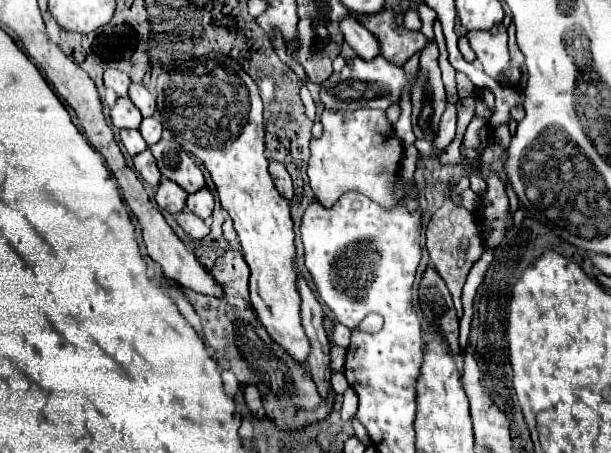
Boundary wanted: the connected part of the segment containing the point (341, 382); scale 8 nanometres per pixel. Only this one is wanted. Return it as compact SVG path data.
M335 372L332 374L332 386L334 386L334 392L336 392L338 397L344 394L349 384L343 372Z

